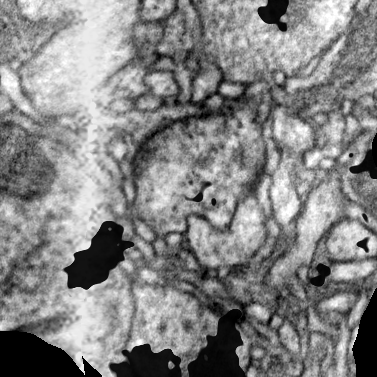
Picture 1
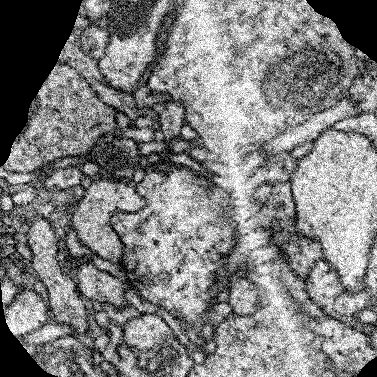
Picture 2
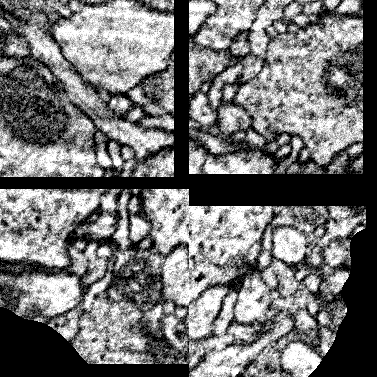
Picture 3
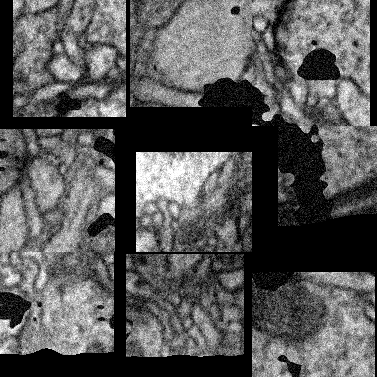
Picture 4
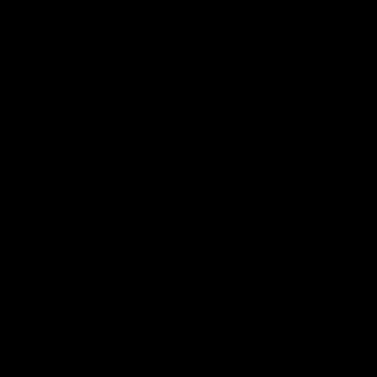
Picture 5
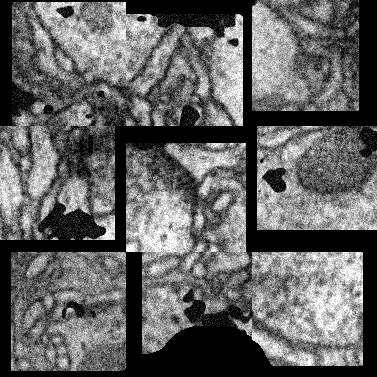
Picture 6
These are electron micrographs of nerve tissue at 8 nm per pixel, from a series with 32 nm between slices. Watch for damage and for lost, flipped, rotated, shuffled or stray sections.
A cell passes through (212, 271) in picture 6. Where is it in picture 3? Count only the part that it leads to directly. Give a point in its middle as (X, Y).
(105, 225)

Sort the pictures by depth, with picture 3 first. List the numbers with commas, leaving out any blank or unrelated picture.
3, 4, 2, 1, 6

